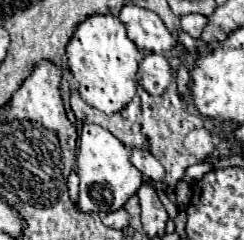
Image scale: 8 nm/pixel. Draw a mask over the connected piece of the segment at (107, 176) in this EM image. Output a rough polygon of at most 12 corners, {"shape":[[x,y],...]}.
{"shape":[[82,127],[80,211],[120,209],[142,185],[108,129]]}

